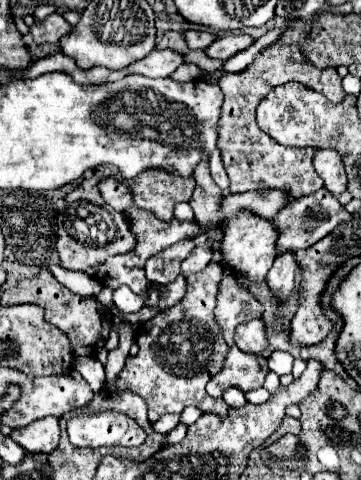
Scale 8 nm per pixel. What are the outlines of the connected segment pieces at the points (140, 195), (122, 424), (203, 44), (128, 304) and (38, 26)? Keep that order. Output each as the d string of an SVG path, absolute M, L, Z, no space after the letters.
M158 168L144 170L132 180L132 194L140 208L154 212L160 220L174 216L174 204L188 202L194 192L194 178L182 178Z
M104 410L98 414L74 414L68 424L68 436L74 446L140 446L146 432L126 414L118 410Z
M188 30L186 34L184 34L184 40L186 40L186 44L188 44L188 48L192 48L192 50L204 50L204 48L208 48L214 40L216 40L216 36L214 34L210 34L210 32L196 32L196 30Z
M120 286L114 290L114 304L122 312L138 312L144 304L144 298L140 294L134 294L128 286Z
M50 14L44 20L36 20L30 26L30 34L34 38L36 44L54 44L58 42L64 34L68 34L72 30L72 26L60 16L60 14Z

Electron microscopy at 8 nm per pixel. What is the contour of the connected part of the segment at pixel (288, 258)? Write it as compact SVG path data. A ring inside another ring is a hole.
M288 252L284 256L278 256L274 266L270 268L270 272L266 276L266 284L268 284L272 296L278 302L286 302L290 298L290 294L296 290L294 276L296 276L296 258L294 258L294 254Z

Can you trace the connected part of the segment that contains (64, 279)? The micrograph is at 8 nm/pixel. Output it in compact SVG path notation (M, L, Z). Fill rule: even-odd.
M52 264L50 266L50 272L52 272L52 276L60 284L64 284L66 288L70 288L74 294L80 294L80 296L96 296L102 290L100 280L96 280L96 278L92 278L88 274L66 270L66 268L58 266L58 264Z

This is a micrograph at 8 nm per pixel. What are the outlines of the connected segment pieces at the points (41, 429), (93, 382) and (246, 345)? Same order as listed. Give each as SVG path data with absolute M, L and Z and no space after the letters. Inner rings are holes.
M48 416L42 420L36 420L20 430L12 430L8 434L18 446L26 448L26 452L52 452L60 438L58 418Z
M86 356L86 358L74 358L74 368L80 372L80 376L90 384L90 388L94 392L98 392L104 382L106 382L106 376L104 376L104 368L102 364L98 362L98 358L92 358L92 356Z
M248 320L238 326L236 328L236 346L244 352L260 354L268 346L262 320Z

